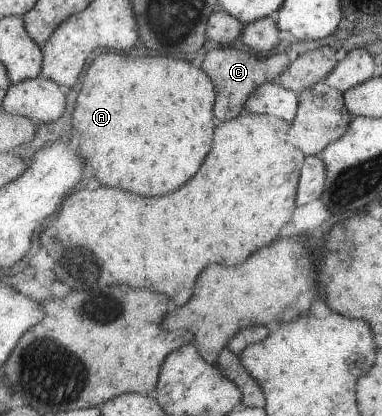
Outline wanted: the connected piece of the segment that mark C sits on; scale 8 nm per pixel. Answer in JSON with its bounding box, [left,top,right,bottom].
[201,45,290,121]

